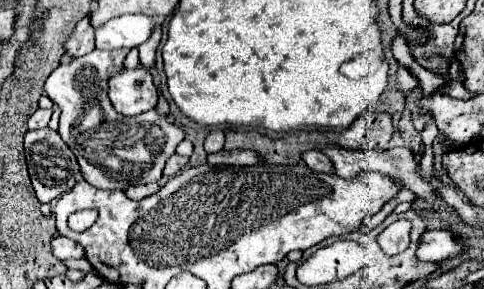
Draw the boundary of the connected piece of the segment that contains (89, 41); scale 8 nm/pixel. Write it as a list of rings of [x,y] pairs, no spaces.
[[[85,16],[85,18],[77,24],[75,32],[71,34],[71,38],[69,38],[67,44],[65,44],[65,50],[67,50],[67,54],[71,54],[71,56],[83,56],[83,54],[95,50],[95,28],[91,26],[89,16]]]

